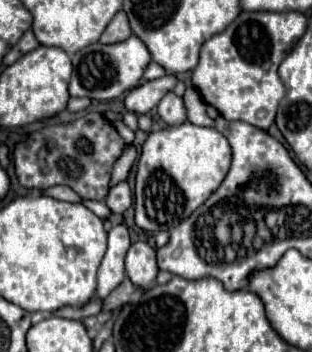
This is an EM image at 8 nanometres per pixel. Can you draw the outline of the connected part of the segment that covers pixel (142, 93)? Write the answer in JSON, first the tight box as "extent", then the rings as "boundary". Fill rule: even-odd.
{"extent":[125,75,177,113],"boundary":[[[173,75],[159,77],[155,81],[147,81],[135,89],[131,89],[125,97],[125,107],[127,111],[133,113],[149,113],[167,91],[173,91],[177,79]]]}

